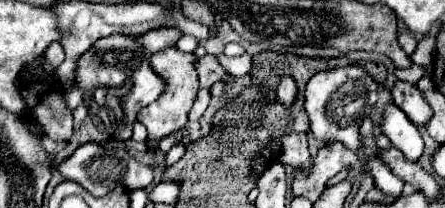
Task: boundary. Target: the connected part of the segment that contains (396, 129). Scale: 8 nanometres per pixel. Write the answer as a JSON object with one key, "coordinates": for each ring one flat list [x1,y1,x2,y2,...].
{"coordinates":[[393,104,387,106,383,118,379,122,383,134,399,148,409,162,417,162,423,154,423,140,415,128,415,124]]}

